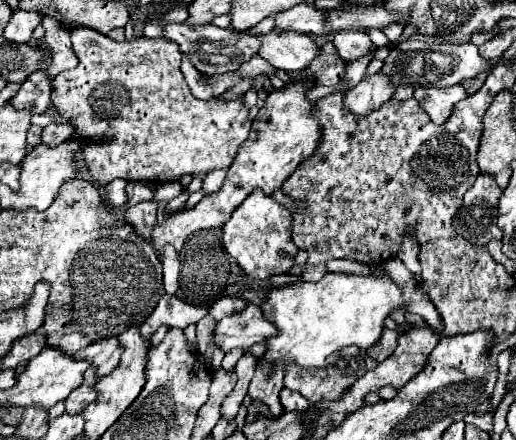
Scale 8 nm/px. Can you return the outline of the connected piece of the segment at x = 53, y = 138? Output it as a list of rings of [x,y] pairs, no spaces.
[[[51,123],[43,129],[39,143],[41,145],[59,145],[61,141],[67,141],[73,135],[73,125],[69,123]]]

